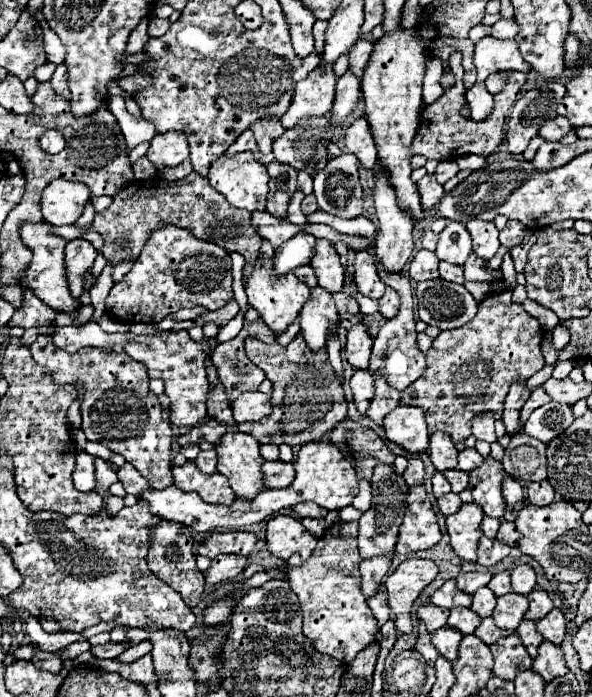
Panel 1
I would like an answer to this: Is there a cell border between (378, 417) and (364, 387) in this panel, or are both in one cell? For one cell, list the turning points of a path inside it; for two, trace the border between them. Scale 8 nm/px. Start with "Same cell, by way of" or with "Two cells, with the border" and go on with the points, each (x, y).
Two cells, with the border (366, 414), (368, 408), (370, 407), (370, 402), (374, 399), (375, 396), (375, 380), (373, 377), (373, 373)

